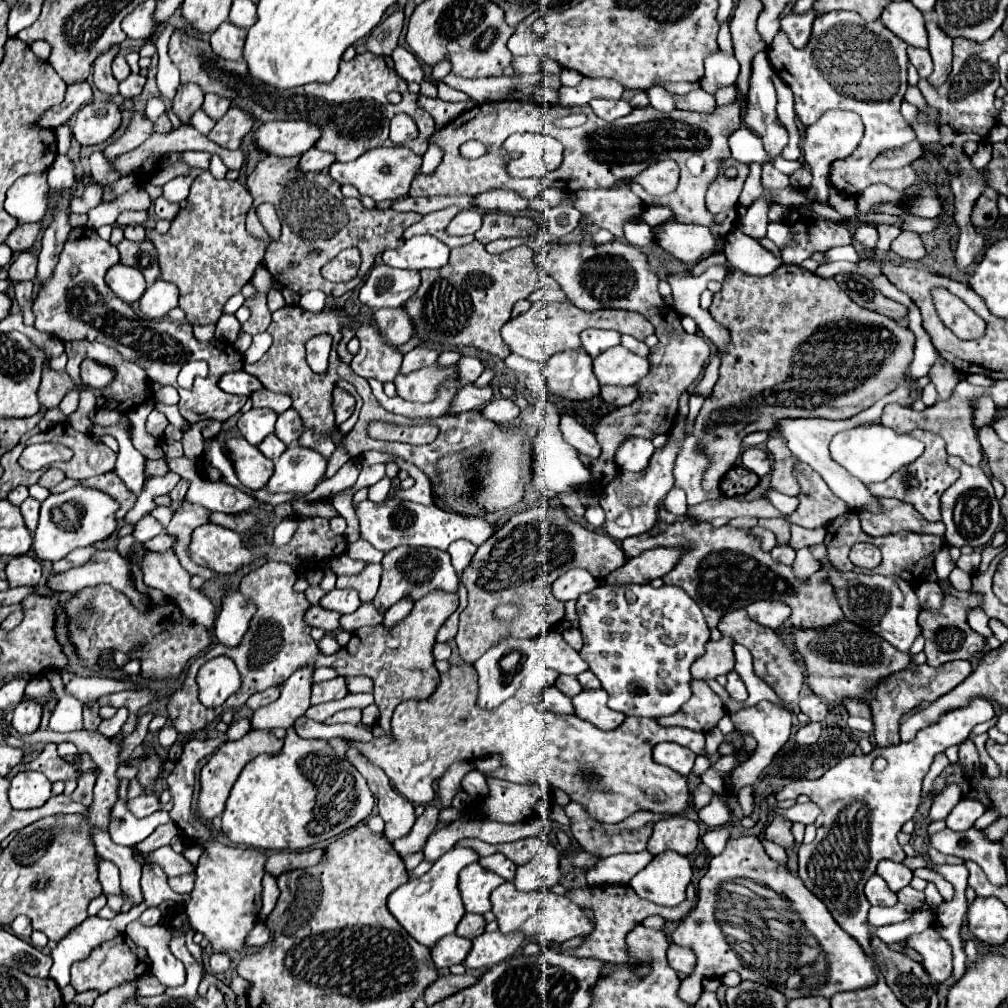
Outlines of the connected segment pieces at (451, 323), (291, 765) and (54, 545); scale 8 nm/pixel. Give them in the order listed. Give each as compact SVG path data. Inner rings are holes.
M475 240L467 246L453 248L447 266L439 270L421 270L421 286L405 304L413 320L415 338L441 350L475 346L483 352L507 358L511 350L499 334L501 326L511 318L513 304L521 298L529 298L547 280L547 274L539 270L533 256L535 252L529 246L517 246L503 254L489 254L485 246Z
M291 726L279 754L261 754L241 770L221 816L221 828L237 846L263 850L307 850L317 842L331 840L333 836L357 826L371 814L373 802L375 798L365 778L353 764L349 764L347 758L339 760L325 740L303 740Z
M75 486L67 492L61 494L51 494L43 504L41 504L41 516L39 516L39 526L33 536L33 550L39 560L47 562L57 562L65 558L71 550L91 546L99 540L109 538L117 524L115 524L115 510L119 504L93 488L83 488Z

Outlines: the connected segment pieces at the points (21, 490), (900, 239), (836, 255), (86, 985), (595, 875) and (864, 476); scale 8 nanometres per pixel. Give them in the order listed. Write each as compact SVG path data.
M17 486L13 492L9 492L9 502L13 504L13 506L21 506L21 502L25 500L25 498L29 498L29 488L27 486Z
M901 232L893 244L891 244L891 250L895 254L899 254L901 258L905 260L919 260L925 256L925 248L923 248L923 242L919 238L919 234L915 232Z
M839 246L839 248L831 248L825 254L827 262L835 262L835 260L849 260L849 262L859 262L859 256L855 252L853 246Z
M119 934L115 936L113 940L109 942L103 942L101 946L93 948L93 952L81 960L81 962L75 962L71 966L71 986L77 990L77 992L85 992L85 990L91 990L91 988L97 988L101 994L127 982L127 980L133 980L145 972L149 972L149 966L151 966L151 960L147 956L147 952L143 948L137 948L129 936L125 934Z
M647 850L637 854L613 854L613 856L601 858L597 862L597 868L587 871L586 880L590 886L627 884L651 860L653 856Z
M865 424L857 426L855 430L845 430L843 434L837 434L831 442L831 458L863 484L887 480L891 472L913 462L917 456L921 456L921 452L923 444L919 440L911 438L909 434L897 434L895 430L879 424Z

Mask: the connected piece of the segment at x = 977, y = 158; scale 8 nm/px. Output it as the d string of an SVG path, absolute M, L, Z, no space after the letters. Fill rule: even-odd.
M983 142L983 144L979 144L979 150L971 156L971 162L973 162L975 168L981 170L989 160L991 160L991 144Z

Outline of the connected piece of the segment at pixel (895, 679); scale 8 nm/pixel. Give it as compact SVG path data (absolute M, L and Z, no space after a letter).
M953 660L943 666L931 668L927 664L911 664L909 668L903 668L897 672L897 676L889 676L889 680L881 680L877 684L877 700L873 700L873 722L875 722L875 740L877 746L889 746L899 742L899 720L905 712L921 706L923 702L933 702L939 696L945 696L951 692L957 684L961 684L969 674L973 666L969 660Z

